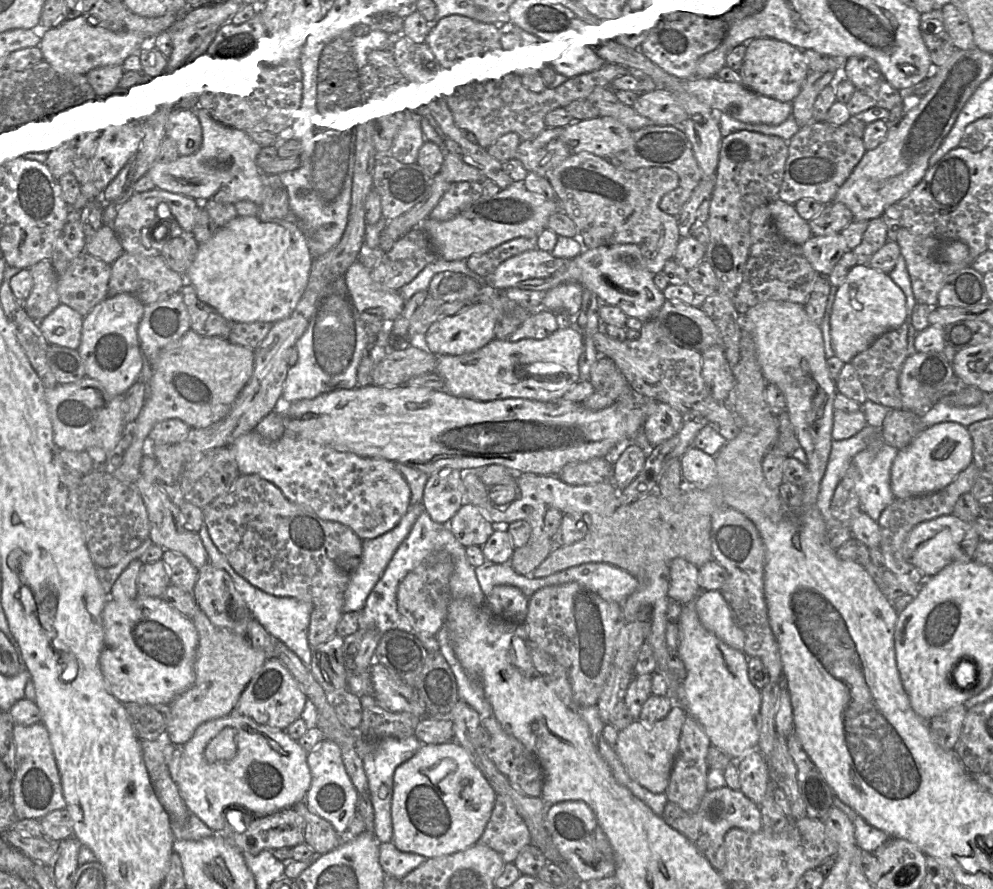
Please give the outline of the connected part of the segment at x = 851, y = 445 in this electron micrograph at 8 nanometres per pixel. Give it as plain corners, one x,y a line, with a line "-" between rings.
867,425
851,438
832,440
831,451
817,497
817,506
825,522
830,518
830,504
836,487
851,466
853,457
865,450
874,438
880,438
880,430

